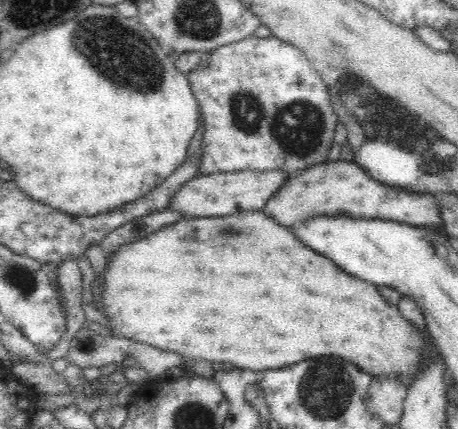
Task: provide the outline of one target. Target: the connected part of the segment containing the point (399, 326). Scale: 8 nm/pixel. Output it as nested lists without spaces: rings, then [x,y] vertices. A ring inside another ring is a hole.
[[[259,210],[223,217],[183,217],[175,223],[169,223],[138,241],[120,245],[110,256],[107,256],[102,275],[97,275],[95,282],[98,283],[98,294],[101,301],[101,305],[95,303],[95,308],[106,318],[105,326],[113,332],[112,335],[157,347],[160,351],[169,351],[189,360],[230,363],[234,368],[257,372],[265,371],[265,369],[283,368],[295,364],[297,361],[303,361],[303,359],[319,357],[319,355],[339,355],[355,364],[362,371],[369,373],[372,378],[401,376],[401,379],[404,379],[405,383],[409,385],[418,373],[420,364],[424,363],[424,355],[428,349],[426,341],[422,341],[422,333],[399,314],[399,308],[396,305],[391,305],[383,300],[376,285],[351,277],[345,271],[340,270],[329,258],[315,253],[303,242],[300,242],[291,229],[277,224],[273,218]]]

